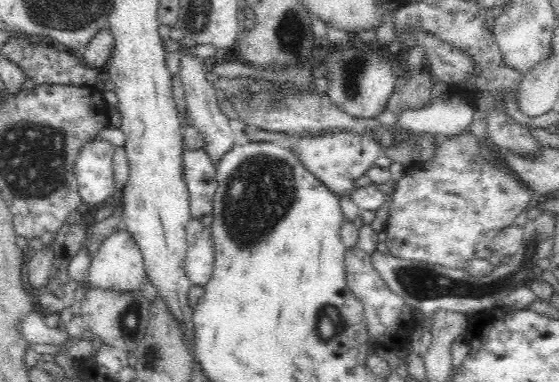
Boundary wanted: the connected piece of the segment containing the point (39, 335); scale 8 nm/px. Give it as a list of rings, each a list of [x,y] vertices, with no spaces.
[[[29,312],[25,316],[21,316],[21,320],[17,322],[17,332],[21,333],[27,342],[32,346],[34,344],[52,344],[59,346],[65,340],[69,340],[69,335],[58,327],[49,328],[44,321],[44,317],[39,312]]]

